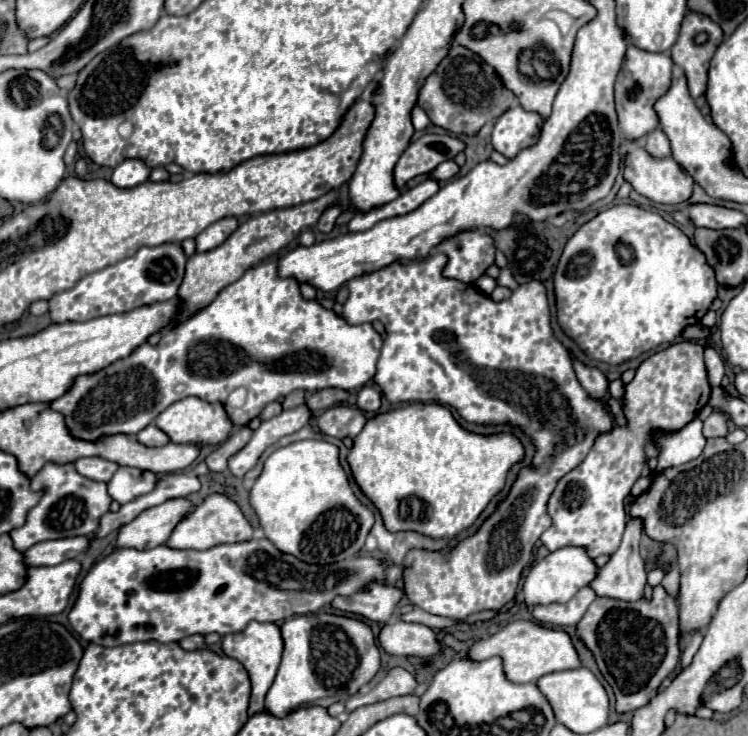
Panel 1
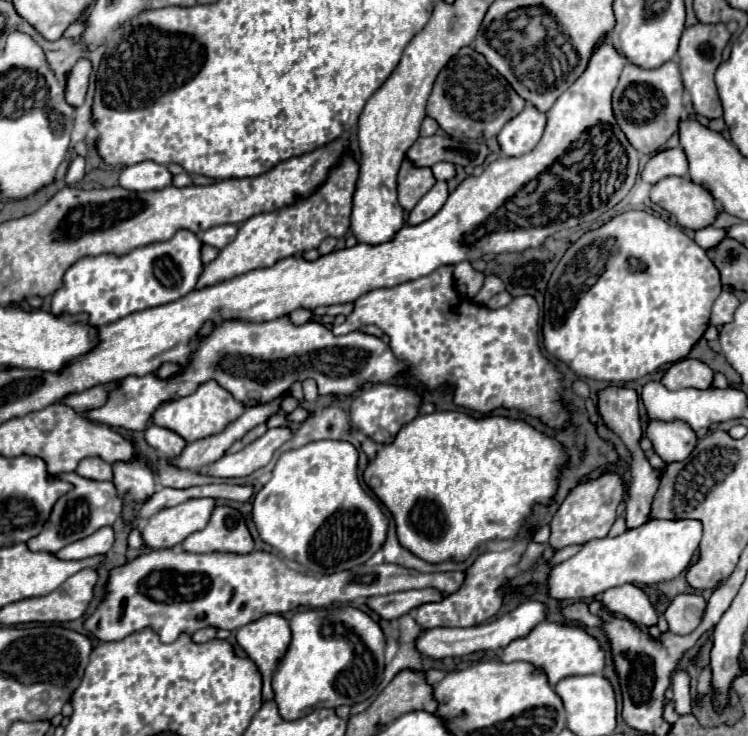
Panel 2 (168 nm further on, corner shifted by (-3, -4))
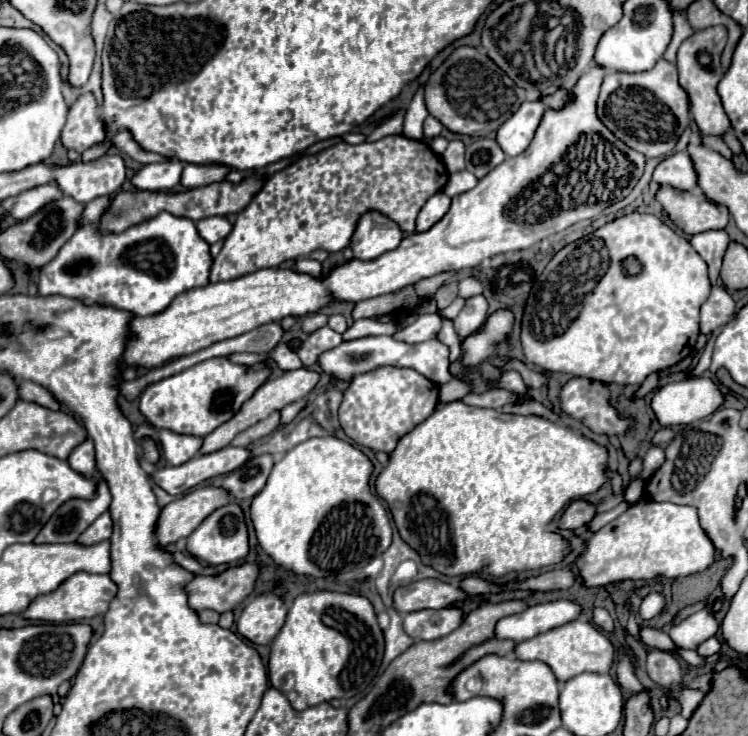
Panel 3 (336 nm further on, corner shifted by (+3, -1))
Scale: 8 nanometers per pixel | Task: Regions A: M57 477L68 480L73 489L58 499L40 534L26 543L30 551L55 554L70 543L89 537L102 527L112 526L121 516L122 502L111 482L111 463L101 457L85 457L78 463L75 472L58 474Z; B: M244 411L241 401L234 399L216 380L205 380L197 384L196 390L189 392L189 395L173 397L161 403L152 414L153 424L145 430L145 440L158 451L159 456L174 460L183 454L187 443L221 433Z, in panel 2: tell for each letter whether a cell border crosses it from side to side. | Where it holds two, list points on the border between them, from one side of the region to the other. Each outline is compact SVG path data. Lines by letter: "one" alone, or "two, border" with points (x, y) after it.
A: two, border (74, 472), (86, 478), (110, 481)
B: two, border (153, 424), (158, 424), (177, 432), (187, 442)

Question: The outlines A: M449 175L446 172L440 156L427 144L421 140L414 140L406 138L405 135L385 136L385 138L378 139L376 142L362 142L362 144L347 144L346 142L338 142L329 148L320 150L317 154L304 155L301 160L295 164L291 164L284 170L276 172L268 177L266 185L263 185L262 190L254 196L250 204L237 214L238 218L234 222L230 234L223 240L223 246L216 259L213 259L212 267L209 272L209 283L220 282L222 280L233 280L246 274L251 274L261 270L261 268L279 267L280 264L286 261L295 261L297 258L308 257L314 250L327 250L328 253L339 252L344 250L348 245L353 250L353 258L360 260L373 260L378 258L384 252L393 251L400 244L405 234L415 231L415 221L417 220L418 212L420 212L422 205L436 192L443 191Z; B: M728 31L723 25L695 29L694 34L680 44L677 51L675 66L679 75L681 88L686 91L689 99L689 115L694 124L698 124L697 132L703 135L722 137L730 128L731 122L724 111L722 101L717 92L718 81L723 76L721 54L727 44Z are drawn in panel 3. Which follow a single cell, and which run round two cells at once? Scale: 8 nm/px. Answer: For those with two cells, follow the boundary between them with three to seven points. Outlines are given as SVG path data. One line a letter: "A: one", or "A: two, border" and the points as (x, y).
A: two, border (406, 233), (379, 210), (367, 210), (356, 221), (349, 244)
B: one

